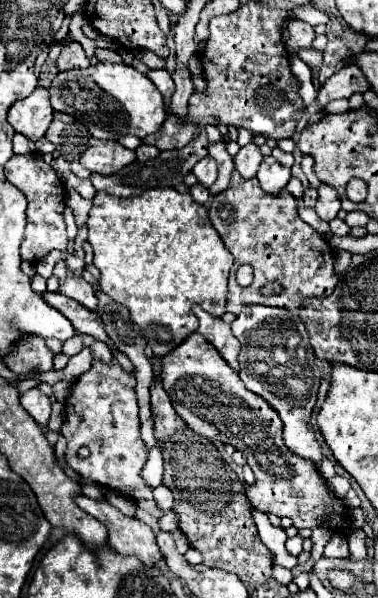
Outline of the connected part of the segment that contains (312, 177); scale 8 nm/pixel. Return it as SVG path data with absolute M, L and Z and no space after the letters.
M303 155L303 161L301 161L301 167L303 167L303 173L307 175L307 179L309 179L311 187L317 187L317 183L321 183L321 181L317 179L317 175L315 175L315 169L313 169L313 165L315 165L313 157L311 157L311 155Z

